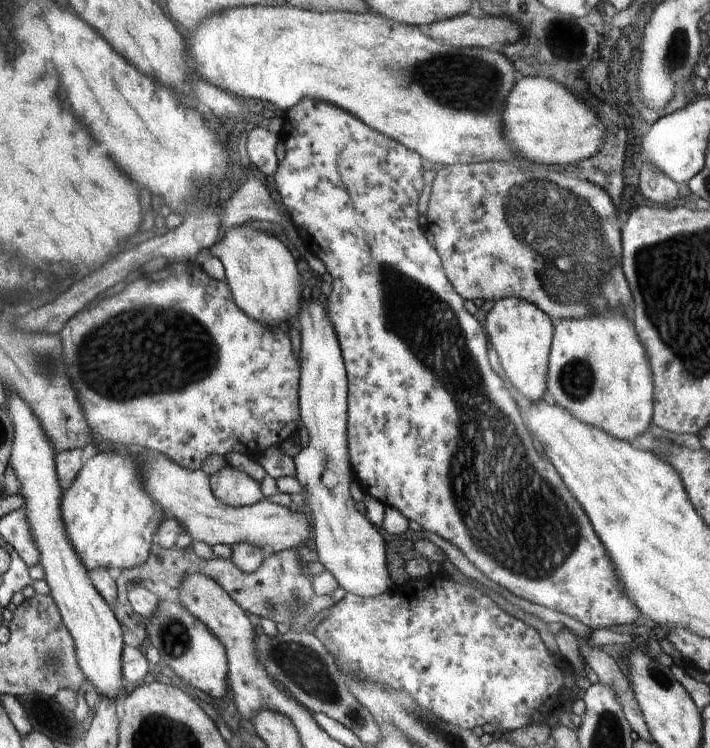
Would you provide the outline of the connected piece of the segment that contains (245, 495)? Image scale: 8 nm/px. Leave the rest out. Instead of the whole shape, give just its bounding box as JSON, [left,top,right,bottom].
[209,462,262,507]

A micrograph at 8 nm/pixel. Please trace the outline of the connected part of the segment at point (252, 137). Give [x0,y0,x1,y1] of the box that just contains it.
[246,127,280,176]

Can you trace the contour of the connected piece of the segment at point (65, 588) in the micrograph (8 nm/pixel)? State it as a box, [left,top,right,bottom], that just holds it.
[7,392,126,699]

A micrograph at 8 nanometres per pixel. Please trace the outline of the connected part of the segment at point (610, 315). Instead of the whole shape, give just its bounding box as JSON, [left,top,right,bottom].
[547,309,654,443]

